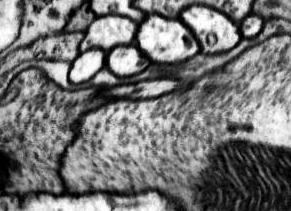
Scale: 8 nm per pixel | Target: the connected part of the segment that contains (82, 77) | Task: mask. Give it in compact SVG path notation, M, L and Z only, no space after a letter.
M86 50L82 52L74 62L70 70L70 82L72 84L84 84L92 80L102 68L104 68L104 58L106 54L102 50Z

